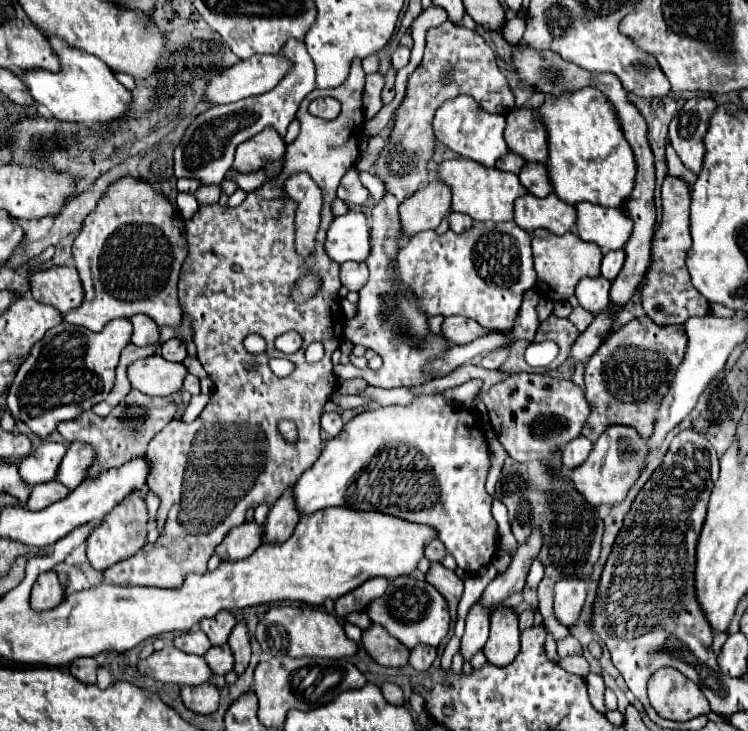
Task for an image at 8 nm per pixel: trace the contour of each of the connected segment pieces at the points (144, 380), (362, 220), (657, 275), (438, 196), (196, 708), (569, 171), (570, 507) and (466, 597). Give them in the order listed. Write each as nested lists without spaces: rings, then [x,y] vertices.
[[[150,355],[134,361],[128,367],[128,379],[134,389],[146,395],[168,397],[182,389],[188,369],[182,363],[166,361],[162,355]]]
[[[348,211],[336,217],[328,229],[326,253],[336,263],[366,261],[370,255],[370,227],[368,217],[358,211]]]
[[[668,175],[662,185],[662,225],[652,241],[652,265],[648,269],[644,289],[642,289],[642,307],[648,317],[658,325],[686,323],[688,317],[708,315],[710,303],[694,289],[690,273],[686,269],[686,253],[692,247],[690,237],[690,185],[680,177]]]
[[[440,179],[430,181],[424,189],[404,199],[400,205],[402,229],[406,235],[416,235],[426,229],[436,229],[450,213],[452,191]]]
[[[206,681],[206,683],[196,685],[196,687],[182,687],[180,697],[190,711],[194,711],[198,715],[210,715],[218,709],[220,693],[218,693],[216,685]]]
[[[594,87],[580,89],[576,93],[568,93],[564,97],[558,97],[556,103],[544,103],[538,109],[538,117],[544,121],[548,129],[548,171],[550,181],[554,187],[554,193],[568,205],[578,203],[592,203],[602,207],[622,207],[626,199],[630,197],[630,191],[634,189],[634,177],[636,177],[636,161],[634,153],[630,149],[630,143],[624,139],[618,115],[614,111],[612,101],[602,95]]]
[[[508,457],[496,483],[496,493],[508,509],[512,533],[518,543],[526,543],[534,529],[540,529],[542,533],[540,563],[544,565],[546,575],[538,585],[538,609],[542,613],[545,628],[555,641],[559,641],[569,634],[569,630],[554,615],[554,583],[564,577],[592,577],[594,563],[598,561],[602,549],[604,521],[600,519],[596,507],[586,503],[586,499],[574,489],[574,483],[568,477],[538,461],[518,463]]]
[[[484,567],[482,571],[476,571],[476,573],[470,573],[464,581],[464,595],[462,595],[462,601],[458,605],[458,619],[454,625],[454,633],[458,638],[462,638],[465,629],[465,620],[468,611],[470,611],[470,605],[476,603],[482,595],[482,591],[486,589],[486,585],[498,575],[498,571],[494,571],[494,567]]]

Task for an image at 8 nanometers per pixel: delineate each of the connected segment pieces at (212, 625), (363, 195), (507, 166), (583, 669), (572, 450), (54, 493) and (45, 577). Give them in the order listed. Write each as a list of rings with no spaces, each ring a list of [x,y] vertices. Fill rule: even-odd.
[[[218,611],[216,617],[200,621],[200,627],[208,635],[208,639],[210,639],[212,645],[226,643],[228,635],[234,629],[234,625],[236,625],[236,619],[234,619],[234,615],[230,611]]]
[[[350,167],[340,181],[338,199],[346,201],[346,203],[352,203],[352,205],[364,205],[368,201],[368,195],[370,195],[368,189],[360,181],[358,167]]]
[[[508,153],[508,155],[504,155],[502,159],[498,159],[496,161],[496,167],[498,169],[502,169],[502,171],[510,171],[510,173],[520,173],[520,169],[522,169],[522,165],[524,165],[526,161],[518,155],[518,153]]]
[[[570,655],[560,659],[560,667],[566,669],[568,673],[576,673],[576,675],[588,675],[588,661],[584,659],[584,655]]]
[[[580,435],[578,439],[574,439],[574,443],[570,443],[562,449],[562,467],[568,471],[576,469],[578,465],[582,465],[586,461],[590,449],[592,449],[592,443]]]
[[[58,481],[40,483],[38,487],[32,487],[26,507],[28,507],[30,511],[40,511],[40,509],[48,507],[50,503],[66,497],[68,493],[70,493],[70,489],[66,489],[66,487],[64,487],[62,483],[58,483]]]
[[[56,571],[40,573],[40,577],[36,579],[36,583],[32,587],[30,607],[34,611],[48,611],[48,609],[58,607],[62,603],[62,599],[64,599],[64,591],[56,577]]]

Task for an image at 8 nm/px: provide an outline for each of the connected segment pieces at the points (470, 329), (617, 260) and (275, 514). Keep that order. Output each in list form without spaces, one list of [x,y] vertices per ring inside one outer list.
[[[446,317],[442,325],[442,335],[456,345],[472,343],[474,339],[484,337],[488,333],[494,333],[494,329],[486,329],[478,325],[478,321],[466,319],[466,317]]]
[[[610,251],[610,253],[606,253],[604,259],[602,259],[602,275],[608,281],[614,281],[618,277],[622,265],[624,265],[624,259],[626,259],[624,251]]]
[[[288,491],[278,499],[278,503],[274,503],[274,507],[270,507],[270,513],[262,531],[262,543],[268,543],[268,545],[284,543],[292,535],[298,521],[300,521],[300,515],[298,511],[294,511],[294,501],[290,499],[290,491]]]

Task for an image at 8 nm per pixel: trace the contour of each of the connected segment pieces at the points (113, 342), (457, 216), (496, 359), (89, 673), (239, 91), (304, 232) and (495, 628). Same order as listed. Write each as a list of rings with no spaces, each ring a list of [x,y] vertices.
[[[114,319],[100,333],[70,323],[52,327],[42,341],[34,345],[34,351],[26,363],[22,363],[8,389],[10,413],[18,413],[18,419],[24,421],[32,433],[46,439],[56,431],[58,423],[78,417],[108,397],[114,387],[120,353],[130,343],[130,337],[130,319]]]
[[[452,211],[448,215],[448,221],[450,221],[450,229],[454,233],[464,233],[464,231],[468,231],[472,227],[472,219],[468,215],[462,215],[462,213],[454,213]]]
[[[498,347],[496,351],[488,353],[488,355],[480,361],[480,365],[482,365],[484,369],[498,369],[498,367],[508,359],[508,355],[510,355],[510,349],[508,349],[508,347]]]
[[[86,657],[86,659],[76,659],[74,663],[70,663],[70,673],[82,681],[82,683],[88,683],[88,685],[94,685],[96,683],[96,661],[92,657]]]
[[[254,55],[250,59],[238,61],[234,67],[226,69],[222,75],[216,75],[208,89],[206,89],[206,101],[222,105],[222,103],[234,103],[238,99],[246,99],[246,97],[254,97],[260,93],[270,91],[272,87],[276,87],[278,81],[284,79],[284,75],[292,69],[292,63],[288,57],[284,55]]]
[[[296,172],[286,181],[286,193],[296,201],[296,251],[302,259],[314,255],[316,233],[322,213],[322,191],[305,172]]]
[[[498,605],[490,615],[490,637],[484,645],[484,655],[492,665],[508,665],[520,651],[518,617],[512,609]]]

